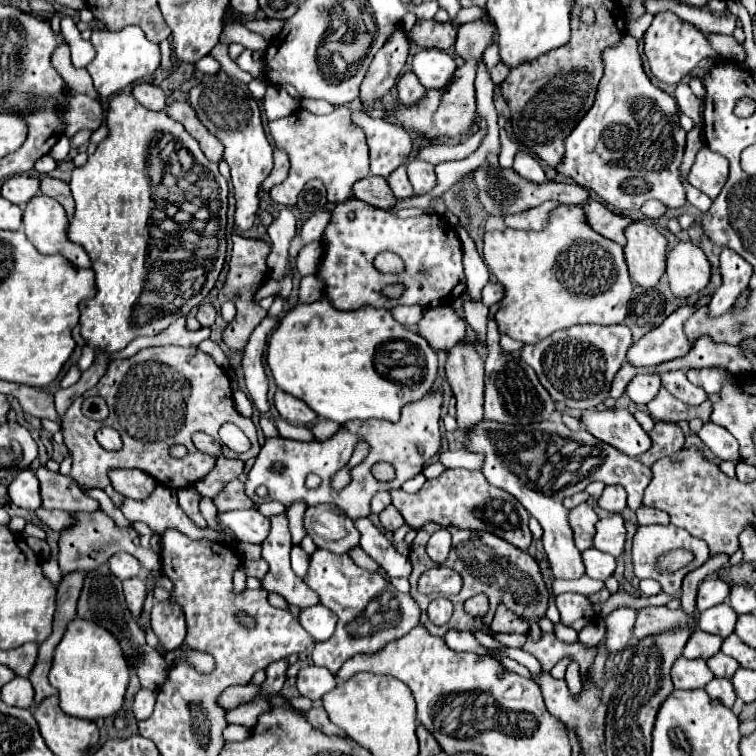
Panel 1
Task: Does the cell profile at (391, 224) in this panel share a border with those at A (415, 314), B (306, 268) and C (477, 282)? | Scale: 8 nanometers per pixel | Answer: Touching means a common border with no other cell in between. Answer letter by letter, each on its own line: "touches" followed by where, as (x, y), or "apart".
A: touches (409, 305)
B: touches (321, 257)
C: touches (461, 258)

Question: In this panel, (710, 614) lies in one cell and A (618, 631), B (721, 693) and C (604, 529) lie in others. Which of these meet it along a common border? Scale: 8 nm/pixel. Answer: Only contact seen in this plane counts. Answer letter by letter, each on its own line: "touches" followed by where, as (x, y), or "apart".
A: apart
B: apart
C: apart

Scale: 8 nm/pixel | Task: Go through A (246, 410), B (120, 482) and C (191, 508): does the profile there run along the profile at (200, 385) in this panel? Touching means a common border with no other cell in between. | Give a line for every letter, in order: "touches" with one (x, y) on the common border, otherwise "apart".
A: touches (236, 408)
B: touches (127, 468)
C: touches (185, 487)

